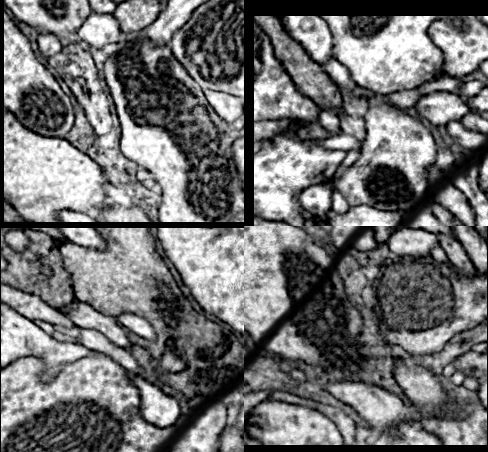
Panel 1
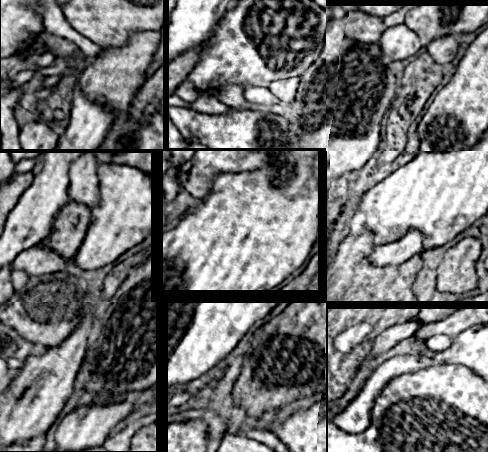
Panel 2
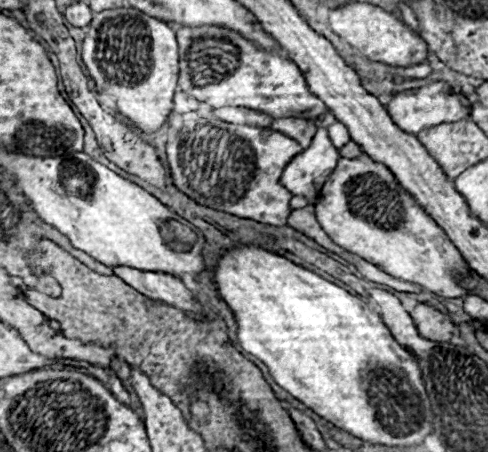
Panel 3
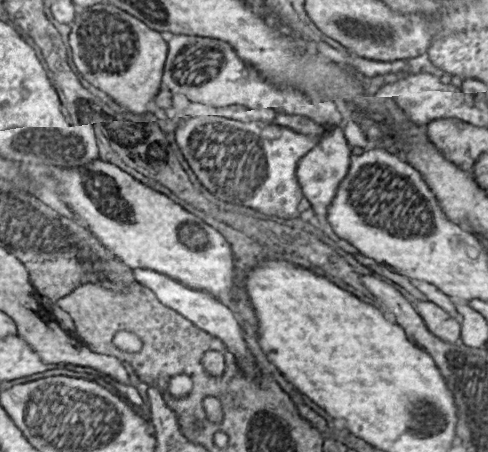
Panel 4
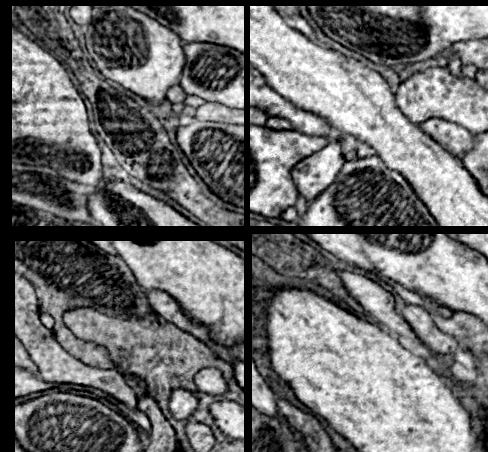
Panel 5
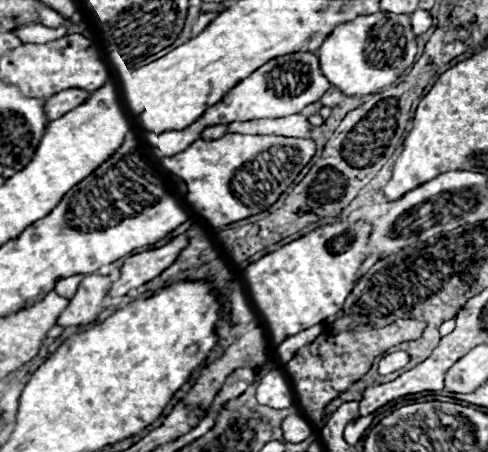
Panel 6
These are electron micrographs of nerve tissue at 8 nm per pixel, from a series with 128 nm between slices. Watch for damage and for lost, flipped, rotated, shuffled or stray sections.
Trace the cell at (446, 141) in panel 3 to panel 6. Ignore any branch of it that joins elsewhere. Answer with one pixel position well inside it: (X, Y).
(59, 104)

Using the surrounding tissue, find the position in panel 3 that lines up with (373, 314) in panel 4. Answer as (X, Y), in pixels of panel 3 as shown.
(362, 315)

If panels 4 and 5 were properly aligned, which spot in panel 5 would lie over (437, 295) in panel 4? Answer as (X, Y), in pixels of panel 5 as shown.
(433, 303)

